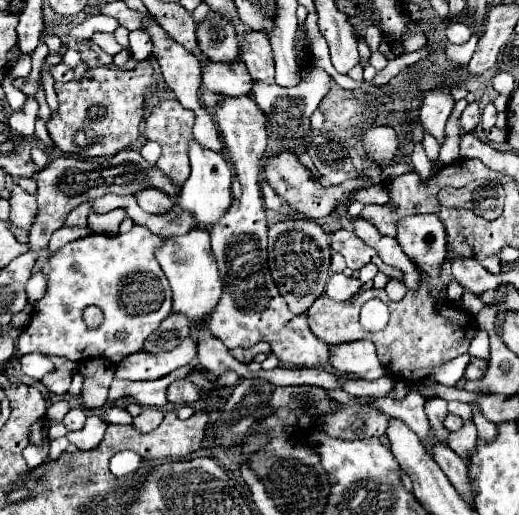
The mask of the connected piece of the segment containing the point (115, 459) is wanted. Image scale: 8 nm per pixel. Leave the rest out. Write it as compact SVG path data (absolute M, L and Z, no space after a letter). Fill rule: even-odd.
M119 451L111 457L111 473L115 477L123 477L129 475L133 471L137 471L137 467L141 465L143 457L135 451Z

